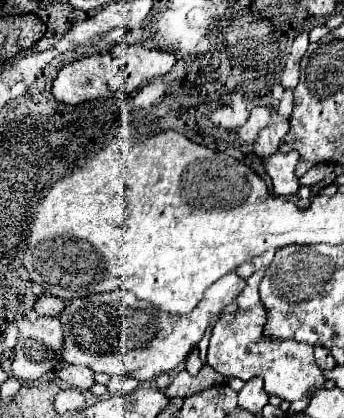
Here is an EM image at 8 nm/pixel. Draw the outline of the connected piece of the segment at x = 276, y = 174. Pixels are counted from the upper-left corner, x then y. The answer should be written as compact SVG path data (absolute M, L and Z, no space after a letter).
M294 150L288 154L276 152L264 160L264 168L272 180L272 192L276 196L294 196L298 192L300 182L294 174L296 162L298 162L298 154Z

